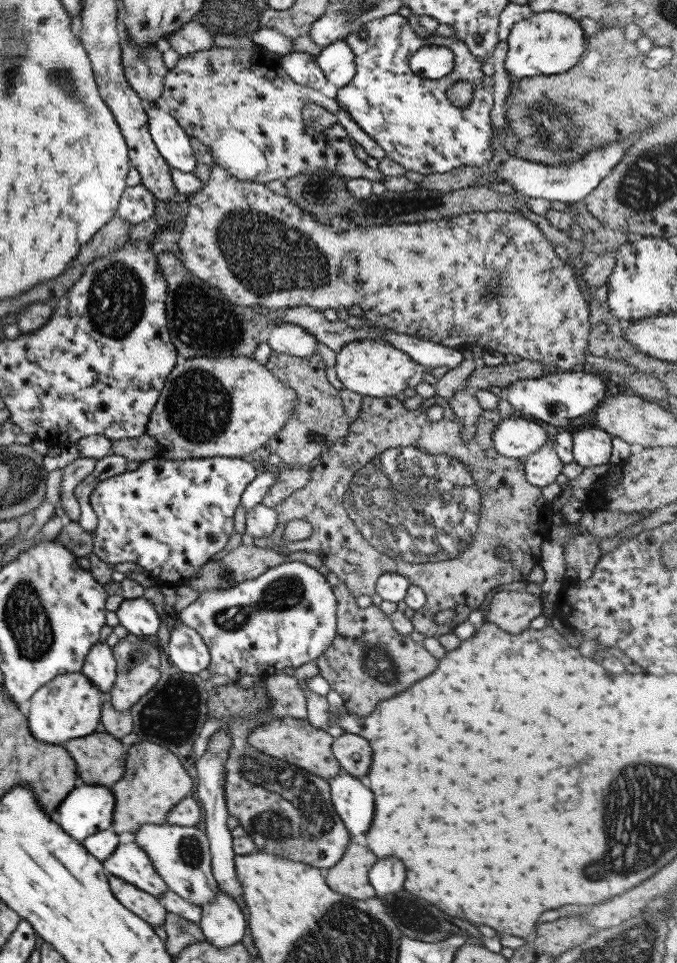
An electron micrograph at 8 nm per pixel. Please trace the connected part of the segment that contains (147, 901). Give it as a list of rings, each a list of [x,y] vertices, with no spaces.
[[[108,874],[108,880],[112,894],[115,894],[128,910],[143,918],[154,928],[163,926],[168,912],[158,898],[112,874]]]

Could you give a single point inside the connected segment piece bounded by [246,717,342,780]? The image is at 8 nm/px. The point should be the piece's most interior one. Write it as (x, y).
(297, 742)

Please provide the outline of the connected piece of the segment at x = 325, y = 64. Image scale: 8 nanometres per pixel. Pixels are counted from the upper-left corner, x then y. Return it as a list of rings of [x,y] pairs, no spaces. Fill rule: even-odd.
[[[344,40],[322,47],[320,54],[314,59],[325,74],[327,82],[338,88],[350,82],[355,75],[355,54]]]

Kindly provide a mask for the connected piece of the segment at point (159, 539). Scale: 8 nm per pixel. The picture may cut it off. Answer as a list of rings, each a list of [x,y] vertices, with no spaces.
[[[154,457],[145,461],[141,461],[138,468],[134,471],[126,471],[116,476],[105,478],[103,482],[100,482],[96,489],[92,491],[90,495],[90,504],[97,514],[97,527],[93,533],[93,550],[92,552],[101,558],[104,562],[110,564],[120,564],[120,562],[134,562],[138,566],[142,566],[152,579],[155,580],[156,586],[170,586],[183,584],[188,575],[192,572],[196,574],[199,568],[202,568],[209,560],[221,550],[224,550],[228,540],[230,540],[230,534],[234,533],[233,530],[233,518],[238,504],[241,503],[241,496],[244,490],[248,487],[248,484],[252,483],[254,477],[259,471],[256,458],[226,458],[226,457],[212,457],[212,458],[189,458],[179,461],[173,461],[172,459],[165,459],[162,457]]]

